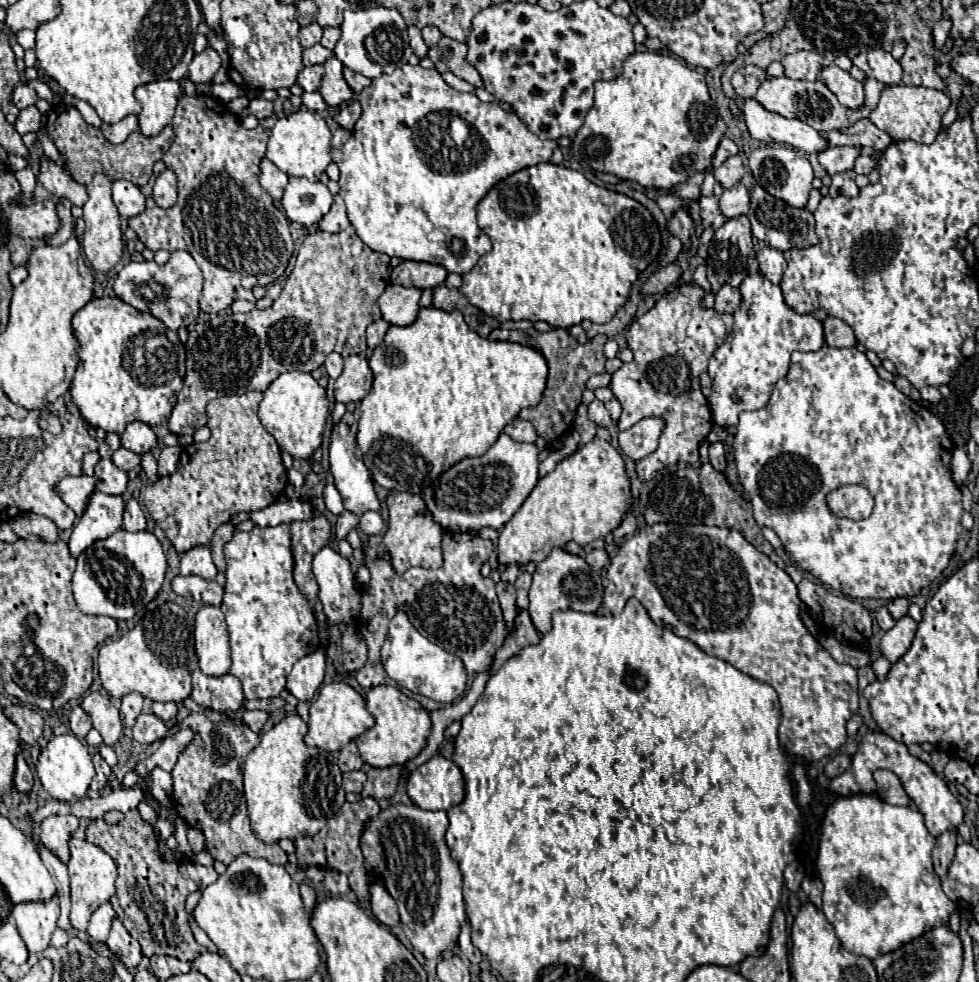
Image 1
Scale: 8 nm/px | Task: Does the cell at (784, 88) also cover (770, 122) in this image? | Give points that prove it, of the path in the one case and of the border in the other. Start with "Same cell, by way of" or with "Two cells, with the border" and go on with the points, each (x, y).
Two cells, with the border (754, 97), (767, 111), (778, 113), (783, 117), (800, 119), (803, 123), (813, 127), (815, 131), (824, 134)

